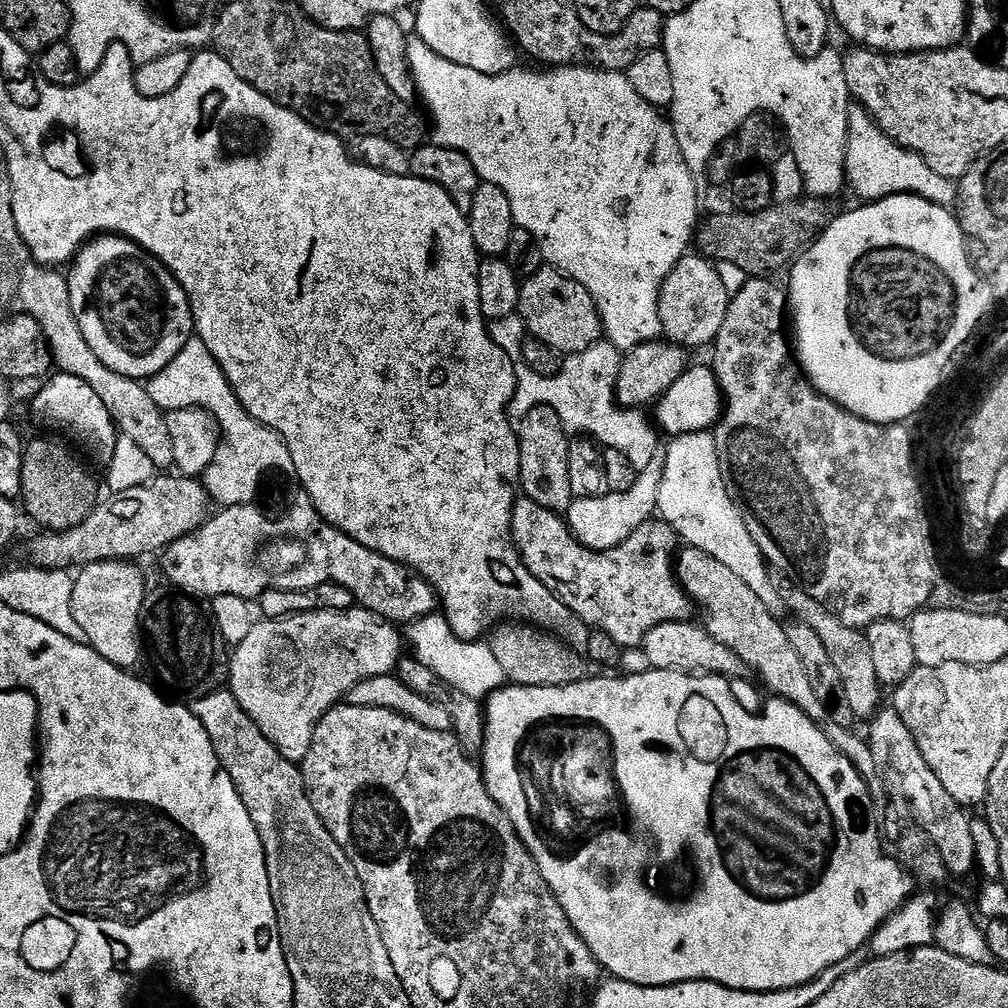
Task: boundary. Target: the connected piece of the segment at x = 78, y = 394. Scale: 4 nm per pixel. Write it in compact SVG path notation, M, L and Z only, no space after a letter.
M57 371L55 375L47 377L48 385L32 400L32 412L36 415L37 422L44 428L61 432L56 433L61 437L69 436L64 438L73 445L81 444L92 456L112 457L116 453L118 429L102 398L98 398L98 394L94 394L94 390L86 386L82 378L74 378L61 371Z

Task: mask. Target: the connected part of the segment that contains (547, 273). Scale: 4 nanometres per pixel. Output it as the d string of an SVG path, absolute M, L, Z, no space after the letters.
M540 266L529 280L525 279L521 283L518 313L532 340L541 340L546 347L562 352L561 354L586 351L599 344L604 336L604 321L586 286L551 266Z

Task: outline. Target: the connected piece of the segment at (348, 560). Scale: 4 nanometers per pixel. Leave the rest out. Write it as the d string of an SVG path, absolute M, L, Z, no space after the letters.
M326 521L316 524L311 533L316 535L316 540L308 536L306 544L316 544L316 564L320 564L320 572L324 572L324 576L331 577L331 584L346 586L346 590L350 590L353 601L359 607L373 612L375 616L381 616L382 619L397 626L407 626L413 620L421 620L422 617L431 616L437 611L436 591L425 580L414 578L413 573L405 565L394 562L390 558L354 542L354 538L350 538L345 532L339 532L333 524L328 524Z

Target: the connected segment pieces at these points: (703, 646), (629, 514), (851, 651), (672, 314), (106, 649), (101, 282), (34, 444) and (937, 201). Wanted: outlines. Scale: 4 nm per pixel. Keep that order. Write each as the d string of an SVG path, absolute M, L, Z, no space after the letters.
M670 621L654 626L644 636L642 653L648 659L647 667L657 672L687 672L689 674L711 674L733 678L746 672L746 665L722 646L699 623Z
M655 458L637 475L634 486L630 486L624 492L609 491L599 496L576 498L566 513L567 526L576 541L594 549L595 552L605 552L614 544L626 542L626 538L630 538L634 530L653 519L657 511L656 499L660 489L661 471L661 461Z
M799 586L788 587L792 588L785 587L782 592L785 605L796 615L793 617L799 623L810 626L810 630L814 630L814 634L822 638L822 646L826 646L831 671L835 675L836 672L840 675L840 684L844 687L844 696L848 699L849 706L854 711L861 712L865 718L871 717L874 709L881 703L879 700L882 685L875 674L873 655L867 644L865 633L861 629L846 626L833 612L828 611L814 598L810 598L810 594L803 592Z
M685 254L666 277L660 288L658 302L664 336L685 350L704 347L707 349L715 341L718 330L722 330L730 299L730 288L724 285L724 280L720 277L721 269L703 255L692 255Z
M103 560L83 565L74 576L72 609L74 619L84 631L84 640L95 652L102 654L106 662L125 670L135 669L135 664L140 660L140 644L142 648L142 613L146 608L146 595L144 596L144 576L136 566L135 563L122 560Z
M101 234L89 240L76 253L70 264L71 268L72 273L67 273L66 279L68 282L68 293L70 294L70 306L74 310L74 318L82 330L82 338L86 338L90 350L94 350L94 354L98 354L98 358L110 370L114 370L123 376L129 376L132 380L147 381L149 378L158 375L166 366L170 366L170 362L174 362L174 358L178 358L182 346L186 346L186 342L193 339L194 321L192 319L192 303L188 301L188 295L184 292L184 287L177 282L175 274L158 257L151 256L148 251L137 246L128 237L115 234Z
M29 439L25 443L19 499L24 500L23 511L26 516L28 511L29 518L34 523L41 524L41 529L65 532L86 522L98 503L98 495L96 496L96 480L88 473L87 466L71 452L73 449L67 443L56 440Z
M853 105L848 113L848 134L845 177L851 188L863 201L875 202L898 195L917 195L934 205L953 209L959 201L959 187L951 180L942 178L920 156L919 152L901 147L886 136L864 108Z

